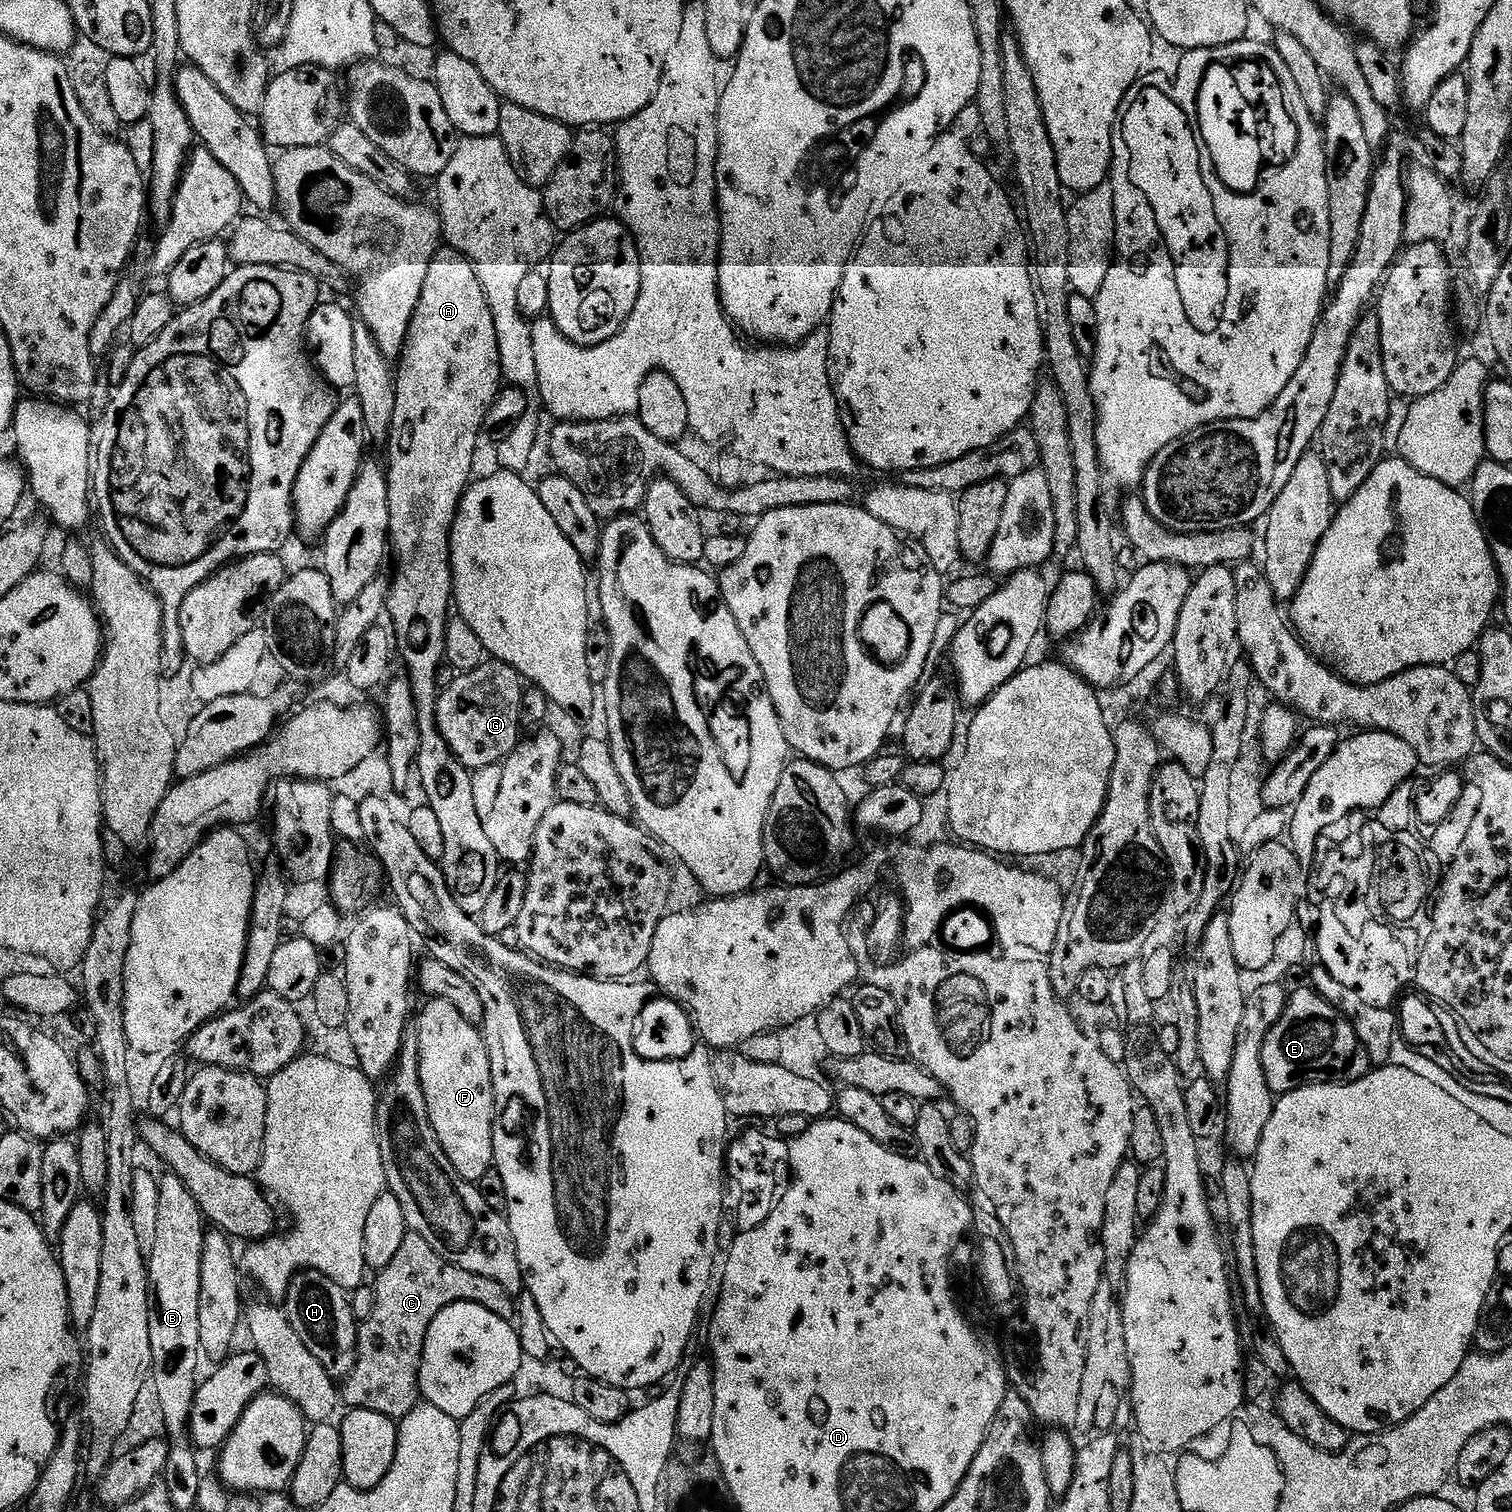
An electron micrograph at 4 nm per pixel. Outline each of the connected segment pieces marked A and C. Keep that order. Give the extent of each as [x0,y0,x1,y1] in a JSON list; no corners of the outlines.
[[386,246,502,918],[342,1230,516,1422]]

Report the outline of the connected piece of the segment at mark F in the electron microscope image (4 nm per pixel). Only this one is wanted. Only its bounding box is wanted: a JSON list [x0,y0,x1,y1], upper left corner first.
[420,998,495,1182]

